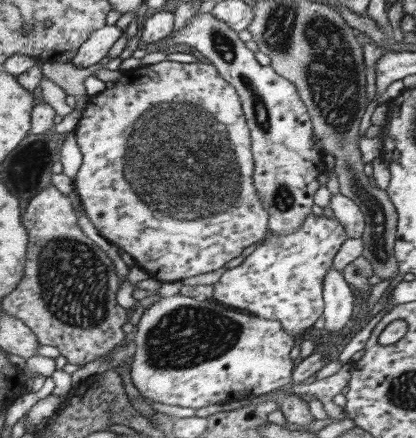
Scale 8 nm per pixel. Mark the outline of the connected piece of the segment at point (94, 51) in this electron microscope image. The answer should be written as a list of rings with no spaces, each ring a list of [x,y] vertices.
[[[105,25],[99,30],[94,30],[94,33],[91,33],[88,39],[76,49],[74,58],[70,59],[70,63],[76,68],[84,68],[96,64],[106,56],[110,46],[120,38],[121,32],[122,30],[114,25]]]

